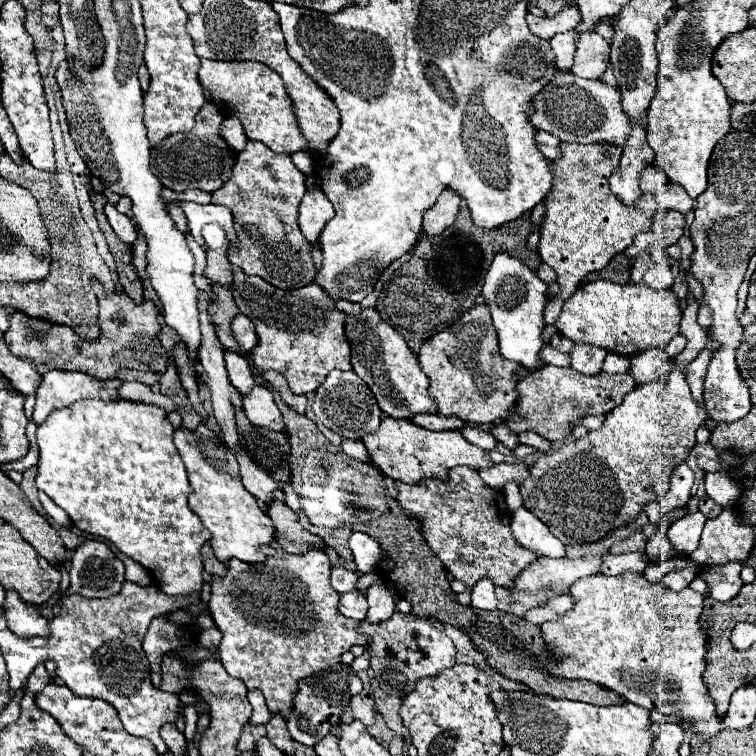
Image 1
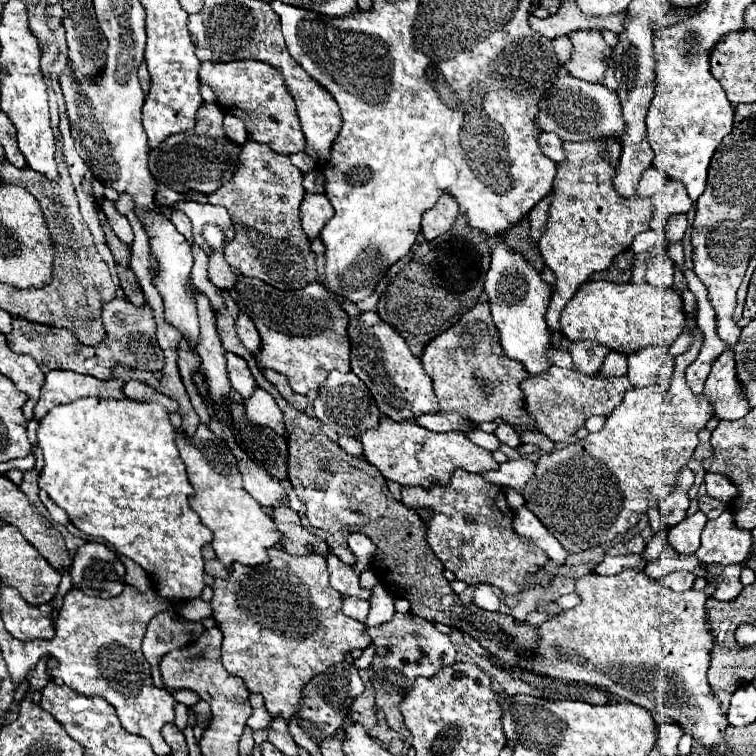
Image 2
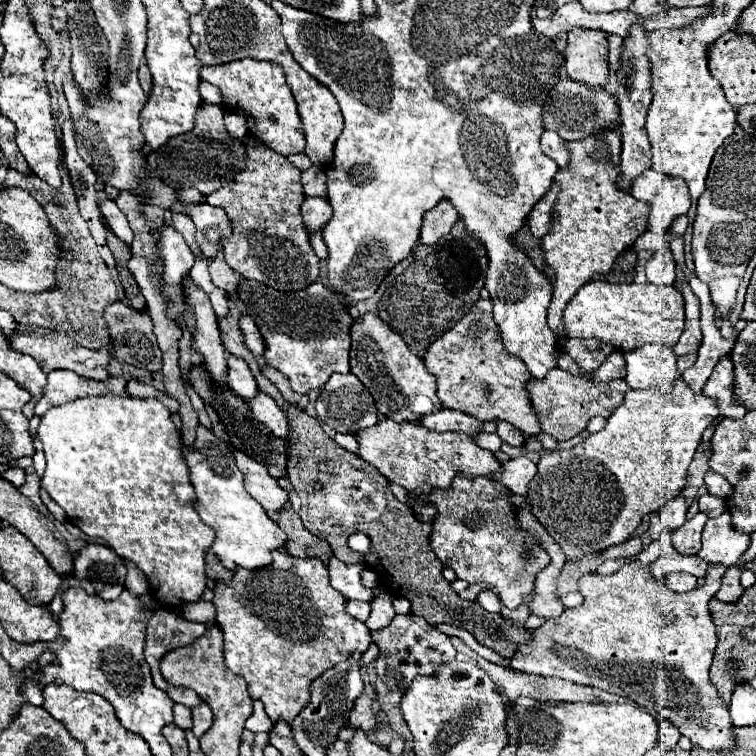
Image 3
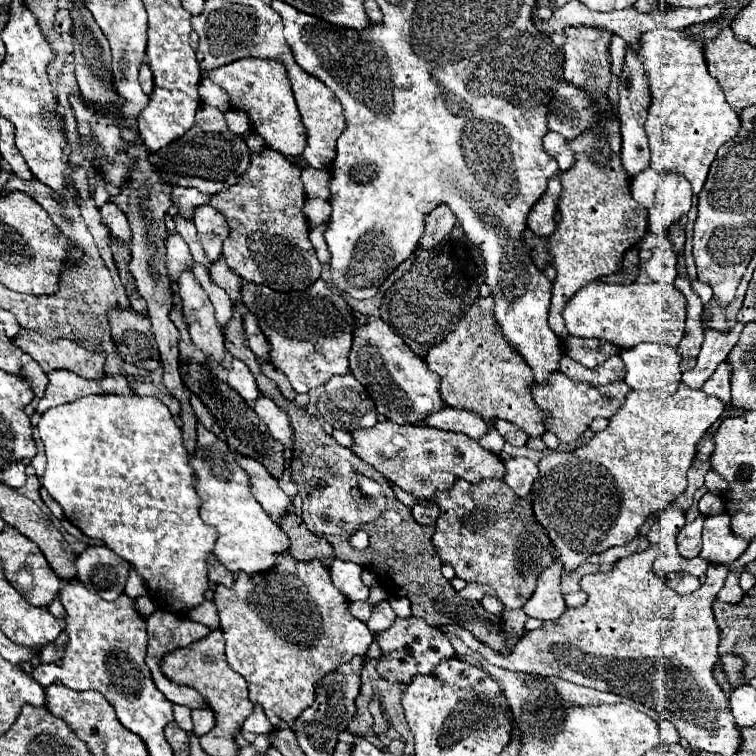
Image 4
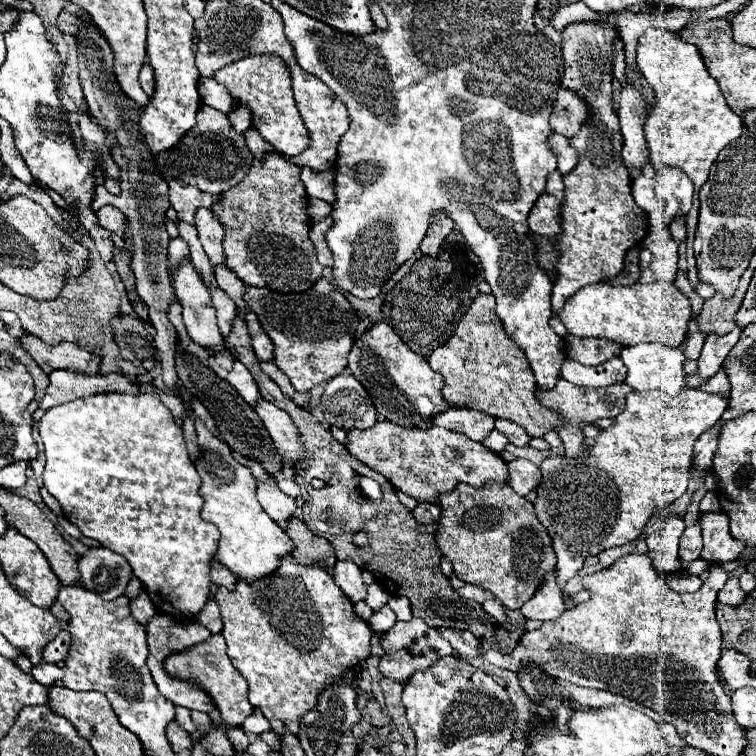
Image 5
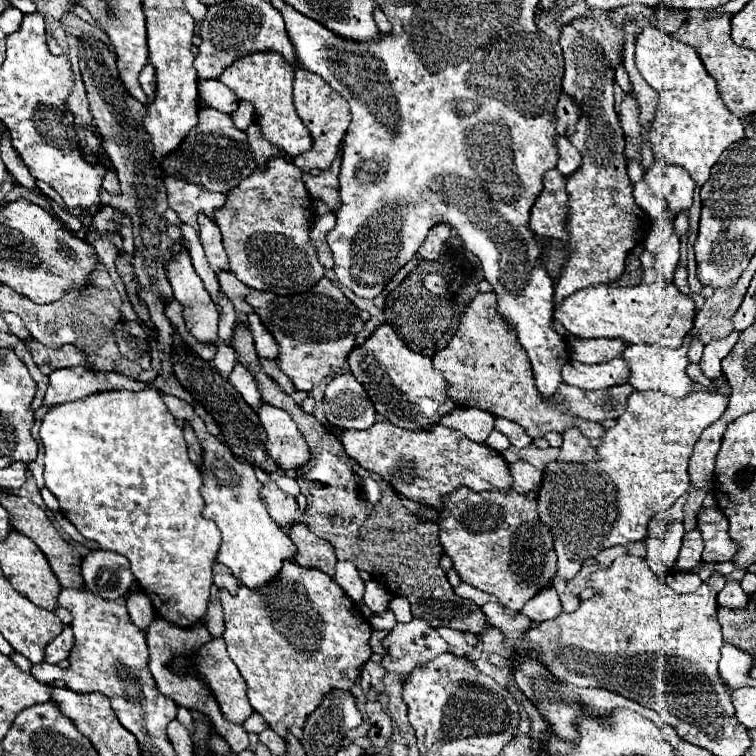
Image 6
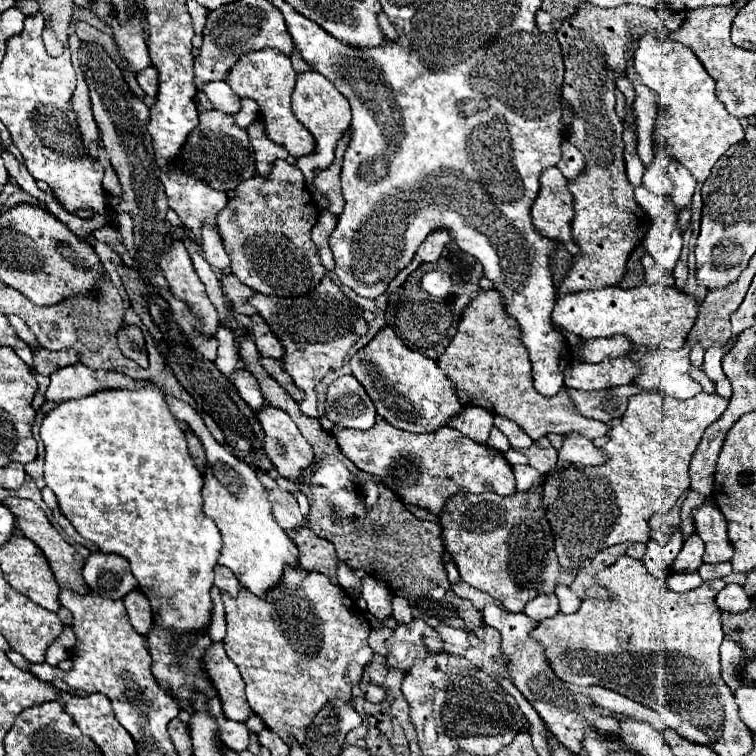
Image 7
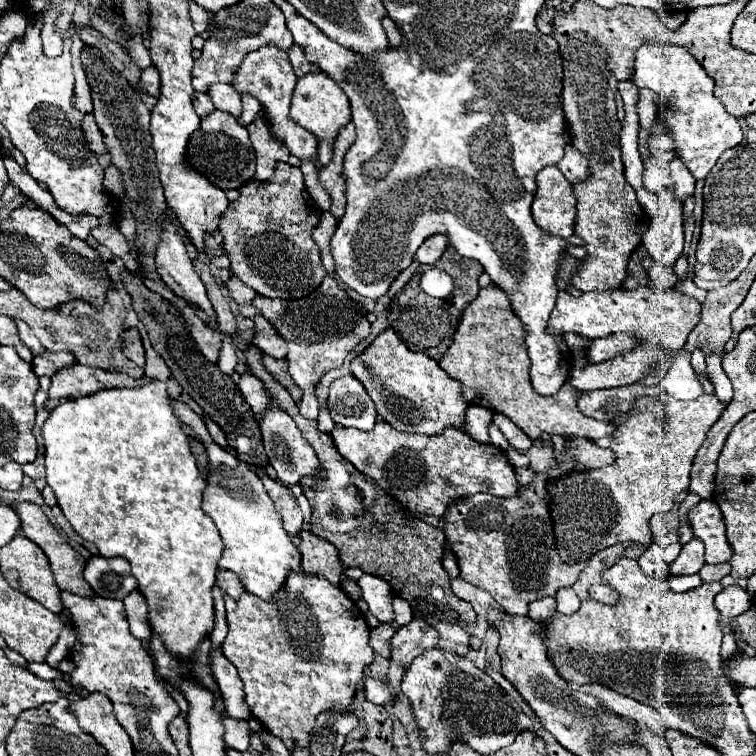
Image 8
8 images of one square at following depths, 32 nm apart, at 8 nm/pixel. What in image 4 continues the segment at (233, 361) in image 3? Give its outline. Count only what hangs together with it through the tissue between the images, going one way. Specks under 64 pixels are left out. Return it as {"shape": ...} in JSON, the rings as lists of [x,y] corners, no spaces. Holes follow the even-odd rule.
{"shape":[[[238,358],[230,360],[232,368],[228,370],[228,384],[246,400],[246,402],[254,402],[258,398],[258,386],[256,380],[252,376],[252,372],[248,370],[248,366],[244,366],[244,362],[240,362]]]}

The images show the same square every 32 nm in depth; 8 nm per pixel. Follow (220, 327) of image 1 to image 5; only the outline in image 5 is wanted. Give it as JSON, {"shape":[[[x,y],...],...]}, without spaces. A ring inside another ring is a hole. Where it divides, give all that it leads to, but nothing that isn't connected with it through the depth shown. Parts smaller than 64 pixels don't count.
{"shape":[[[238,310],[230,334],[224,342],[232,356],[244,362],[246,368],[252,372],[260,394],[288,412],[294,426],[298,428],[298,436],[306,454],[294,464],[294,482],[300,486],[300,496],[304,498],[302,520],[308,530],[316,536],[326,538],[332,544],[338,560],[350,560],[362,570],[372,572],[376,582],[386,588],[388,594],[406,596],[412,604],[412,616],[418,616],[436,628],[454,626],[460,630],[468,630],[478,640],[498,644],[498,626],[492,616],[486,616],[484,608],[478,602],[460,598],[450,580],[442,574],[442,556],[434,542],[436,524],[418,524],[412,512],[404,504],[400,504],[394,486],[384,476],[356,460],[308,410],[296,406],[282,394],[282,390],[260,370],[260,362],[250,346],[248,328],[242,314],[246,314],[246,310]],[[360,530],[368,534],[368,546],[364,548],[352,544],[352,536]]]}

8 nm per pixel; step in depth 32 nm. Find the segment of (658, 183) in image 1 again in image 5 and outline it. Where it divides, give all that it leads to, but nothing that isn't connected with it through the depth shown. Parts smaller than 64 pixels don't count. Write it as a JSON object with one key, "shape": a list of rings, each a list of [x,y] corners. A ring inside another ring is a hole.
{"shape":[[[648,162],[648,166],[642,168],[640,176],[638,176],[636,180],[632,180],[632,196],[634,196],[634,200],[636,200],[646,212],[652,212],[652,210],[656,210],[656,208],[662,206],[662,204],[658,202],[658,198],[654,196],[654,192],[652,192],[654,178],[656,178],[654,168],[652,168],[652,164]]]}

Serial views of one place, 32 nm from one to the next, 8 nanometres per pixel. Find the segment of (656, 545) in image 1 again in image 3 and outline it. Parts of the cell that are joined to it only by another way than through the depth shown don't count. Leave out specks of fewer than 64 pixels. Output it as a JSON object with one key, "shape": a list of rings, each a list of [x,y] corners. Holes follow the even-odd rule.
{"shape":[[[654,540],[636,556],[636,562],[624,564],[616,574],[584,574],[578,580],[584,602],[536,628],[530,650],[520,646],[510,662],[490,648],[484,648],[462,628],[452,626],[452,634],[460,636],[476,654],[494,664],[526,674],[558,676],[624,696],[668,718],[692,744],[706,750],[730,752],[730,714],[708,678],[718,642],[708,602],[718,592],[726,566],[708,564],[706,584],[692,592],[678,594],[656,580],[648,570],[661,552],[660,540]]]}

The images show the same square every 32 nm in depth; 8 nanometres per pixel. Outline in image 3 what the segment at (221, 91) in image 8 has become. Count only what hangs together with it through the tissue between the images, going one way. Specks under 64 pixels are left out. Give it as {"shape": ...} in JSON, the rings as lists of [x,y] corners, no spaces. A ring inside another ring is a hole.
{"shape":[[[200,82],[200,96],[202,96],[202,100],[208,102],[208,104],[218,104],[218,106],[222,106],[222,96],[220,96],[218,88],[214,88],[214,86],[208,84],[208,82]]]}

